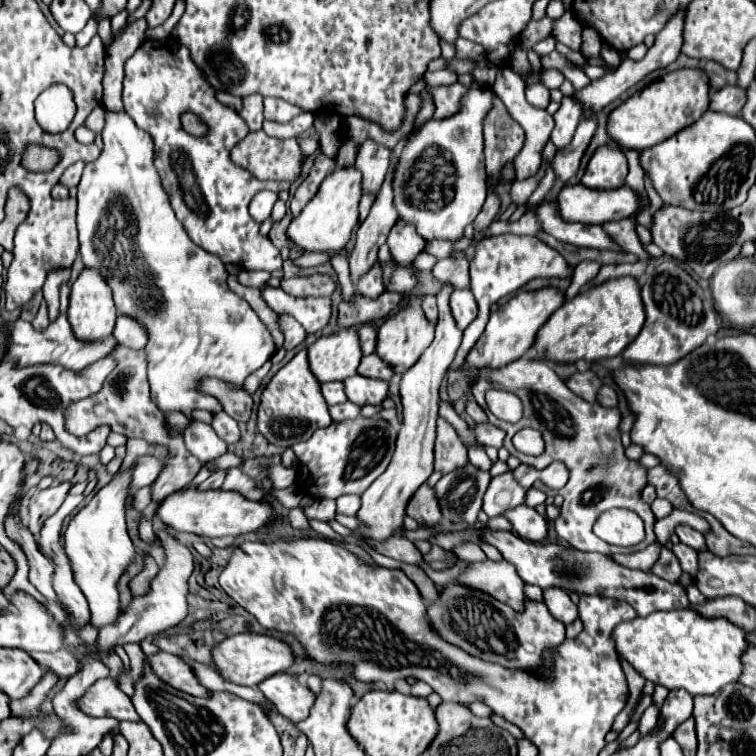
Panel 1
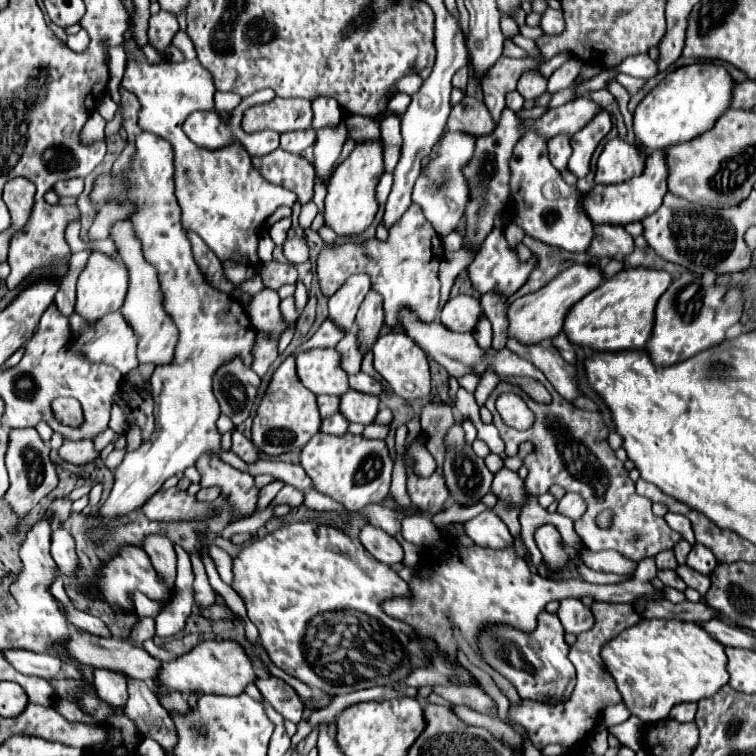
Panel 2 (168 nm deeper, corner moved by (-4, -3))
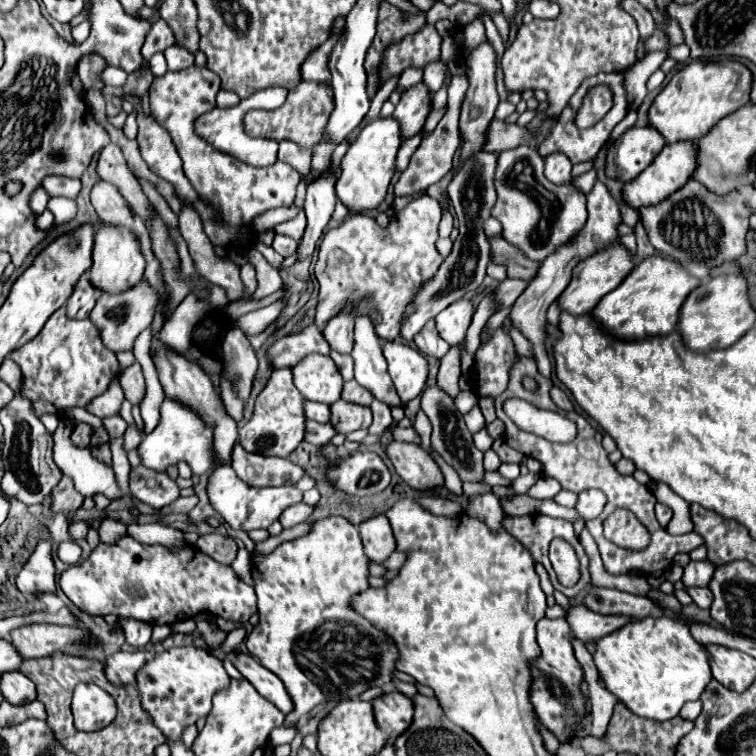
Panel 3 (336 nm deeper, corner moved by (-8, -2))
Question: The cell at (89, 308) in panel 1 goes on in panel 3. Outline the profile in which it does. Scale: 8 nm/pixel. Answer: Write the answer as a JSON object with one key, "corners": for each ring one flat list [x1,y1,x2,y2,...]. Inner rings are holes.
{"corners":[[102,223,94,237,94,263,90,267,90,281,94,287,104,289,108,293,118,293,122,289,128,289,136,281,142,279,146,269,146,259,140,251,140,241,136,239,134,231,128,231,128,227,120,225,108,225]]}

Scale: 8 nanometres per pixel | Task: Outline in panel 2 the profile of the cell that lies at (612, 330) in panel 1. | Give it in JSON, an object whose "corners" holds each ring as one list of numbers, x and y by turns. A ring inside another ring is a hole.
{"corners":[[624,268,610,280,604,280,598,288,578,300,564,318,562,332,576,346,590,348,594,352,616,350,642,350,652,334,654,306,670,284,670,274,664,270,648,268]]}

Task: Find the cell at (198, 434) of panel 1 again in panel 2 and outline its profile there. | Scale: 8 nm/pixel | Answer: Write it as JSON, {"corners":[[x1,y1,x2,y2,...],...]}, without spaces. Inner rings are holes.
{"corners":[[200,456,196,460,196,468,202,476,200,484,206,486,220,486,222,494,228,494,228,500,234,504,238,514,250,514,256,506,258,488,254,486,254,478,246,472,224,464,220,456]]}

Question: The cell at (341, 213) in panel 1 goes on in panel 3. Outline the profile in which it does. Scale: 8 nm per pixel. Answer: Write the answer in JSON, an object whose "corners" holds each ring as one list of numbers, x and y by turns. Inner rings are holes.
{"corners":[[394,117,376,119,362,129,356,143,346,151,342,159,342,175,336,183,336,195,350,211,362,213,368,209,376,209,384,201,388,185,396,171,396,153,400,145,400,127]]}

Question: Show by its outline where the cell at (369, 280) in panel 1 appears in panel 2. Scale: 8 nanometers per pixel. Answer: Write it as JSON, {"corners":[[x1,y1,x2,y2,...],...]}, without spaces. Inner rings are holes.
{"corners":[[368,292,368,296,364,298,364,302,360,304,358,316,358,340,360,340,360,350,364,352,366,348,370,348,384,324,384,308,382,308,382,300,380,296,376,296,376,292]]}

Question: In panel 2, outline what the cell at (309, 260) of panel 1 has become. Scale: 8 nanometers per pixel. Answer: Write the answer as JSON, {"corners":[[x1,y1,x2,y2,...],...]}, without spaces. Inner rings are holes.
{"corners":[[274,260,262,266,260,276,262,276,264,286,272,290,278,290,282,284,296,284,298,280,298,272,294,264,280,264]]}

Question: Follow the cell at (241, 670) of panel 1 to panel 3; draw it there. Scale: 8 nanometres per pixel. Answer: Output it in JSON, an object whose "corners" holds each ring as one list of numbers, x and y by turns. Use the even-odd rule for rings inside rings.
{"corners":[[172,647,158,653,136,673,136,687,140,705,152,717,152,723,172,741,182,739,182,731,194,725,200,717,206,717,212,707,212,695,228,687,230,677,226,675,222,661,206,651,206,647]]}

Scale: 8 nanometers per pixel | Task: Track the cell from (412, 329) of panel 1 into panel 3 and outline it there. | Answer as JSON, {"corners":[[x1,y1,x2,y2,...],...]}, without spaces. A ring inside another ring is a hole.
{"corners":[[390,341,382,345,384,359,388,361,388,375,404,403,420,395,426,387,428,363,418,349]]}

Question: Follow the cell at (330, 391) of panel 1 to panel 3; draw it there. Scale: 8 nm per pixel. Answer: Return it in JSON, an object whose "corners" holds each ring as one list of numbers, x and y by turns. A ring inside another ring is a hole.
{"corners":[[306,401,304,403,304,415,306,415,306,419,314,419,318,423,328,423,330,421,330,407,324,403]]}

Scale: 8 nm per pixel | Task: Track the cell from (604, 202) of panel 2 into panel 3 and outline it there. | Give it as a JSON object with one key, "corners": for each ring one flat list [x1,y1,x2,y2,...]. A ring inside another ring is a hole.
{"corners":[[698,141,668,143,646,171,642,171,634,181,624,185,624,201,634,209,660,203,662,199,666,199,668,195,672,195,692,179,696,171,696,159,698,159]]}

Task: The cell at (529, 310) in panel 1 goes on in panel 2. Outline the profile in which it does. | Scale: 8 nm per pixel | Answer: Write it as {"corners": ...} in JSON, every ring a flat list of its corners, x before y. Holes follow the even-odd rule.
{"corners":[[572,266,564,270,560,276,550,280,544,288,538,292,526,294,518,300,514,300,508,306,508,336,520,336,524,344,536,344,536,340,546,340,554,338,562,332,562,322,566,312,588,292,592,292,598,284,602,284,602,274,600,268,596,266]]}

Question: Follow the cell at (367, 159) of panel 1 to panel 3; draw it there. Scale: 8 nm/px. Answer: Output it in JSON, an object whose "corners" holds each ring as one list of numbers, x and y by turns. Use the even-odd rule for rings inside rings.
{"corners":[[424,81,402,93,402,99,394,111,394,119,400,123,402,139,408,139,422,131,422,125,430,113,430,101,432,93]]}

